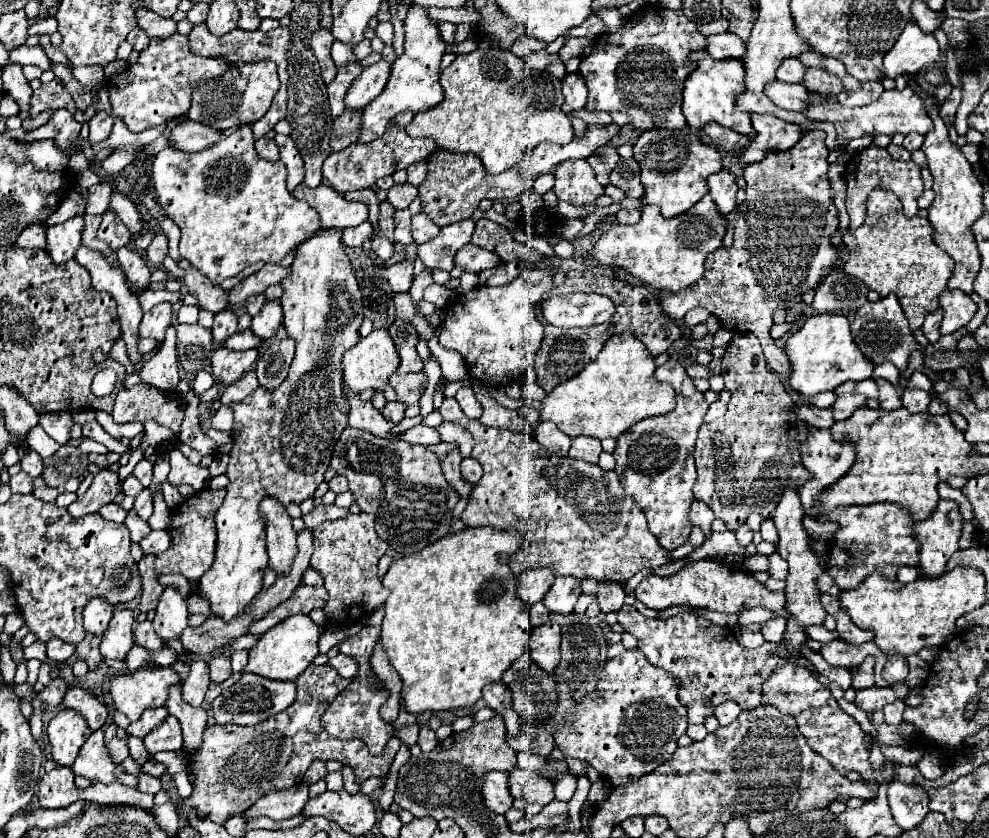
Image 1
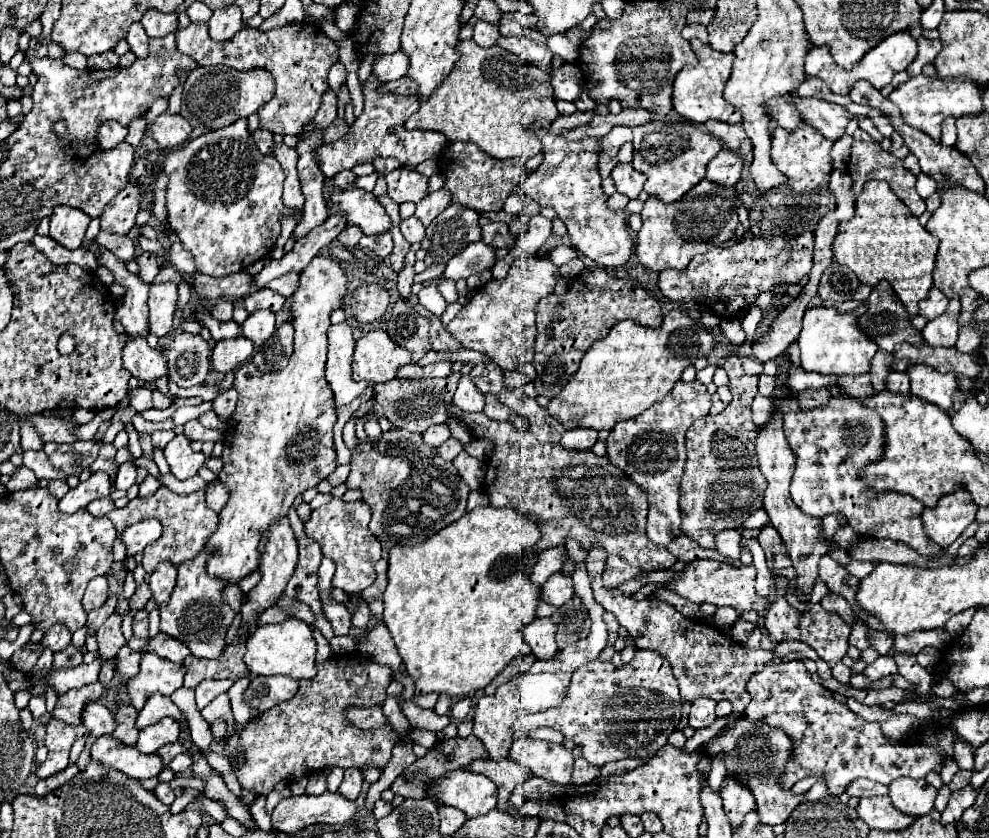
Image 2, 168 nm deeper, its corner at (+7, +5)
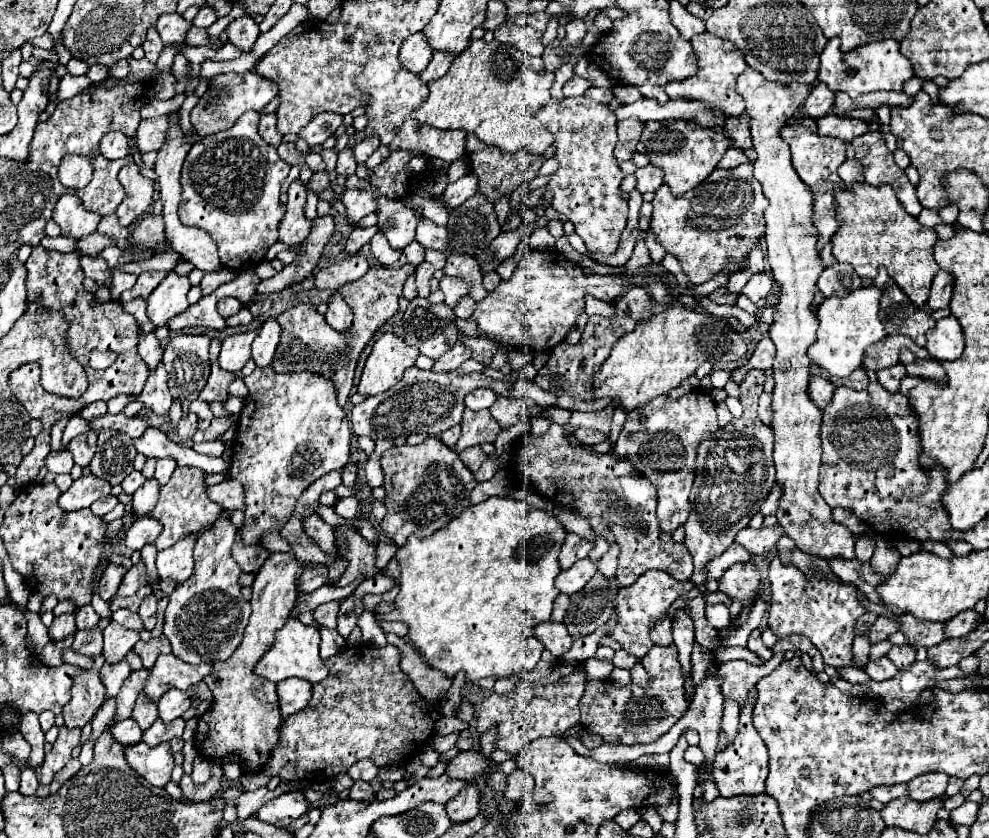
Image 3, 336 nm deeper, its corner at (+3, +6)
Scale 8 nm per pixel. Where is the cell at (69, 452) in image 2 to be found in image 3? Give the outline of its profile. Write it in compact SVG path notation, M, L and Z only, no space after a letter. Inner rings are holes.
M94 431L82 433L82 435L74 437L74 439L66 445L66 451L72 453L74 463L80 465L80 467L86 467L86 465L92 461L94 449L96 449L96 433L94 433Z

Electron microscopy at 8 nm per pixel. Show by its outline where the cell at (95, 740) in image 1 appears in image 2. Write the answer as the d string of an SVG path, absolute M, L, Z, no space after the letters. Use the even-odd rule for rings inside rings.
M100 736L92 746L92 760L114 766L130 778L156 778L164 770L164 762L158 754L142 754L136 746L126 746L110 736Z

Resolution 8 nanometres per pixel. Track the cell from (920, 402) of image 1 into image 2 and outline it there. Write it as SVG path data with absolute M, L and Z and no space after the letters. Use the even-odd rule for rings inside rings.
M892 372L886 378L886 390L894 394L904 394L910 396L910 384L908 384L908 374L906 372Z

